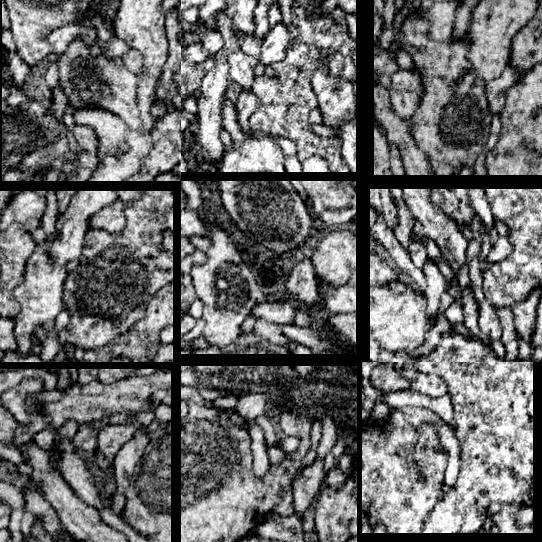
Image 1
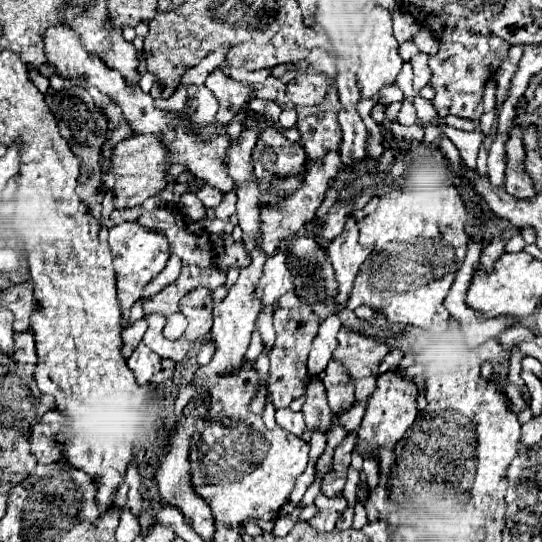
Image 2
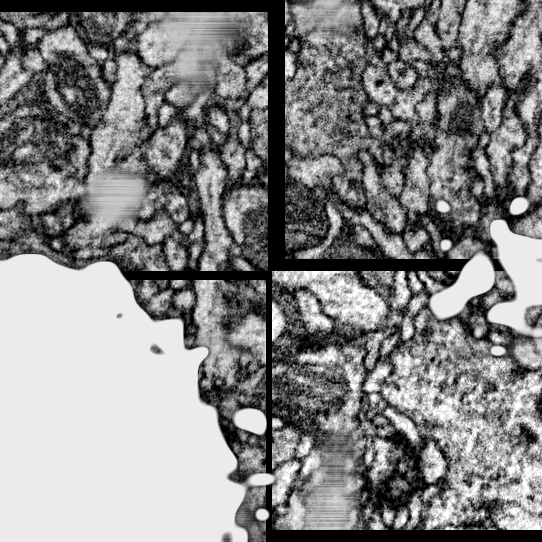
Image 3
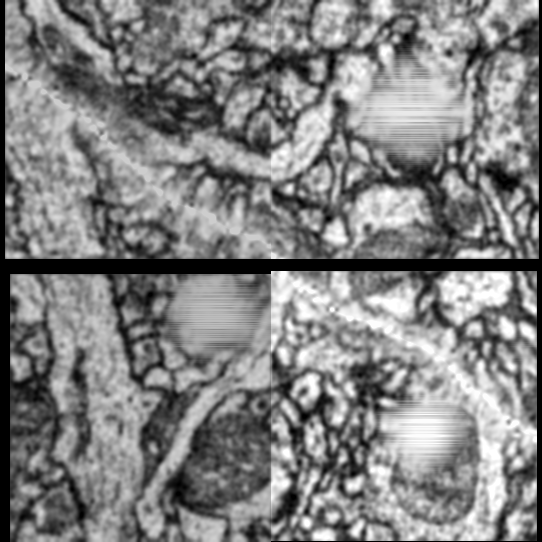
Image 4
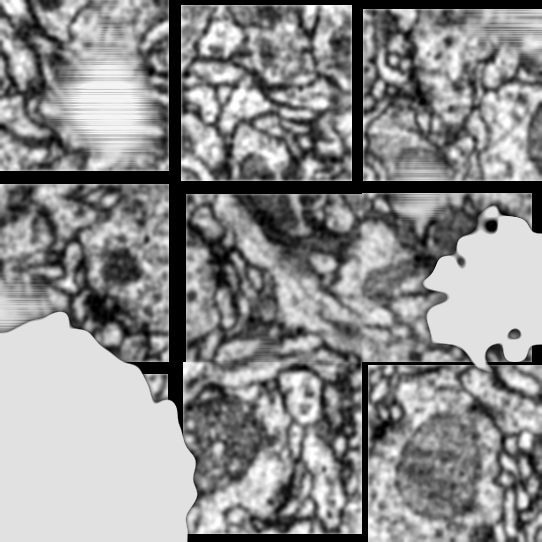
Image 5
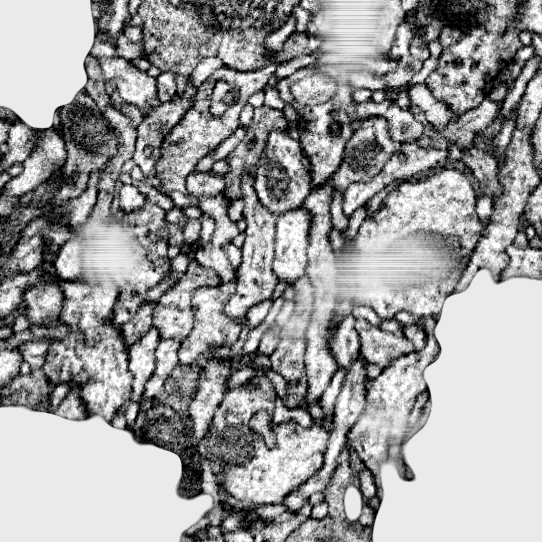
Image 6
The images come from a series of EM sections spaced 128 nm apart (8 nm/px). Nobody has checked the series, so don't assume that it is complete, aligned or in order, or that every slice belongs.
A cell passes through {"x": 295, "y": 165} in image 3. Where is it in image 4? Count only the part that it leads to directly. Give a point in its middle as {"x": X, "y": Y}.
{"x": 318, "y": 181}

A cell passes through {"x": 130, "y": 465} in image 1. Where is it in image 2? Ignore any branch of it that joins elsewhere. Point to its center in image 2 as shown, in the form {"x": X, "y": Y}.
{"x": 145, "y": 364}

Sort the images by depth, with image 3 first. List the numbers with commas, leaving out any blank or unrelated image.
3, 1, 5, 4, 2, 6

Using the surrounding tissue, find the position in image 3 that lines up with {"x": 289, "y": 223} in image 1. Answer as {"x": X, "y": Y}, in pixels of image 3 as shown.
{"x": 308, "y": 218}

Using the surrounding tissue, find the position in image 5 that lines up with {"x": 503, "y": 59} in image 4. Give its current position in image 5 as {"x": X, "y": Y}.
{"x": 515, "y": 84}

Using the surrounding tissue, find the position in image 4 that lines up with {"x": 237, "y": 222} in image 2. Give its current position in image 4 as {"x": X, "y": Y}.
{"x": 234, "y": 208}

